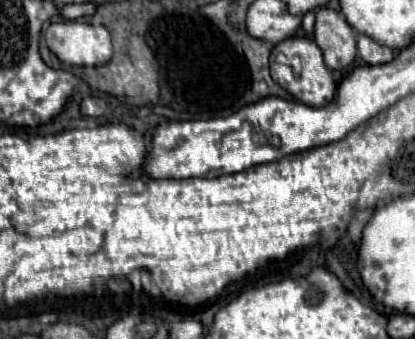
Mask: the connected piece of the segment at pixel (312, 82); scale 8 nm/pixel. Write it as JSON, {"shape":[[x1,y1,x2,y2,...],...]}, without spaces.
{"shape":[[294,36,294,38,288,38,288,40,284,40,282,44,278,44,274,52,284,52,288,58,298,54,298,56,302,58,302,72,300,72,300,76,294,76,288,66,276,64,276,62,272,62,272,66,270,66,272,78,274,78,284,90,288,90,294,98,298,98,302,104,314,106,314,108,326,106,326,102,330,102,330,98,334,98,334,92,336,92,334,78,332,78,330,70,326,68,324,58,322,58,322,52,320,52,320,48,318,48,318,44,316,44,314,40,304,38,304,36]]}

